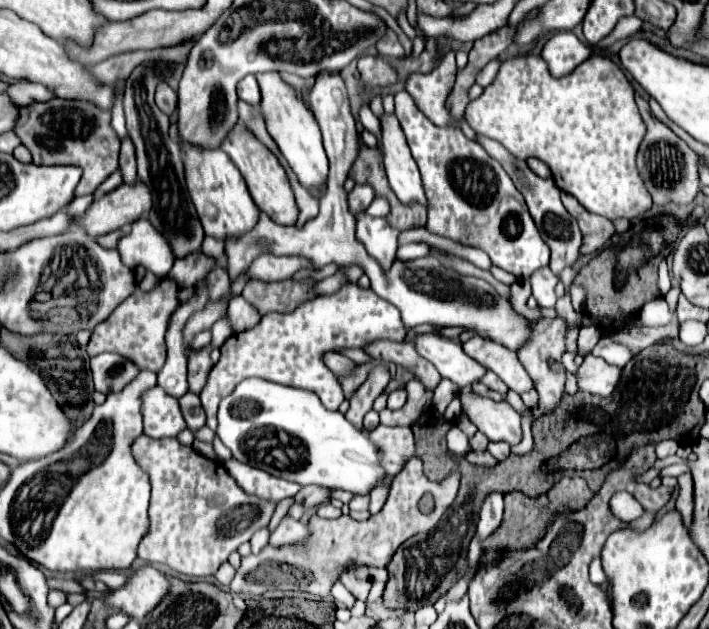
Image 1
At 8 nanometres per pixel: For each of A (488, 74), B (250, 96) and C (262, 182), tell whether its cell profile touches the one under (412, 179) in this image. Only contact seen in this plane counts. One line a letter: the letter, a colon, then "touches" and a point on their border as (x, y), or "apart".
A: apart
B: apart
C: apart

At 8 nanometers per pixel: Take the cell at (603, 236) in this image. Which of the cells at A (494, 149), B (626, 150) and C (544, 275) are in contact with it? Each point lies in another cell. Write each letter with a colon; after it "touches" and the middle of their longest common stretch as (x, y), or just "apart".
A: touches (575, 219)
B: touches (585, 207)
C: apart

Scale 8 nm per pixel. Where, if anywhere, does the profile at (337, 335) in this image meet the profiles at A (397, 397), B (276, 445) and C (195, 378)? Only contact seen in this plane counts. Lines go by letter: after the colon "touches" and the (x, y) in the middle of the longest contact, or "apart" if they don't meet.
A: apart
B: touches (274, 382)
C: touches (206, 379)

